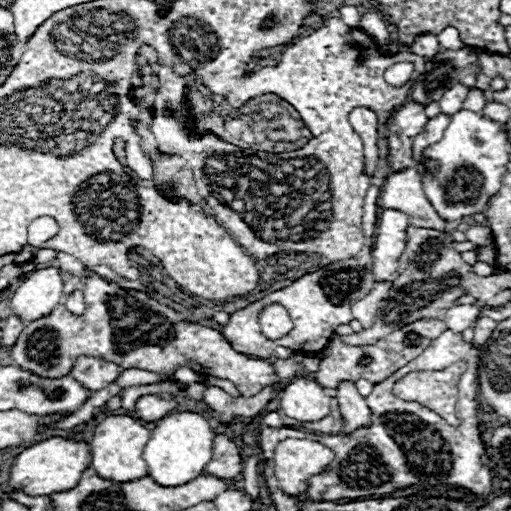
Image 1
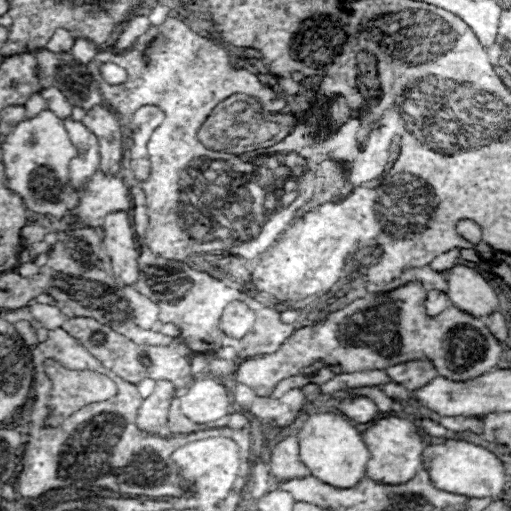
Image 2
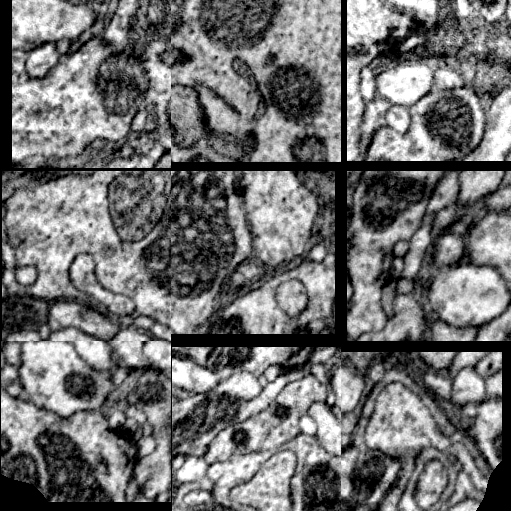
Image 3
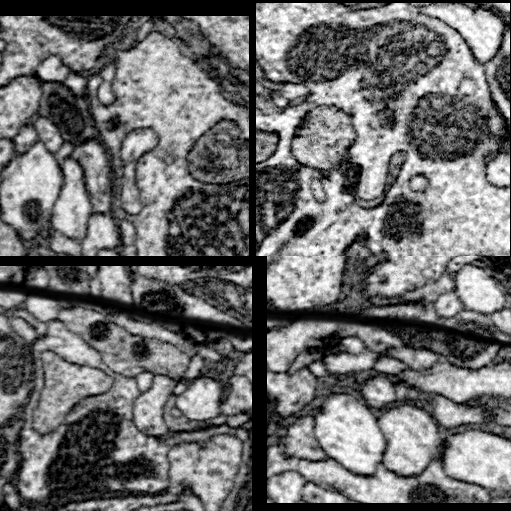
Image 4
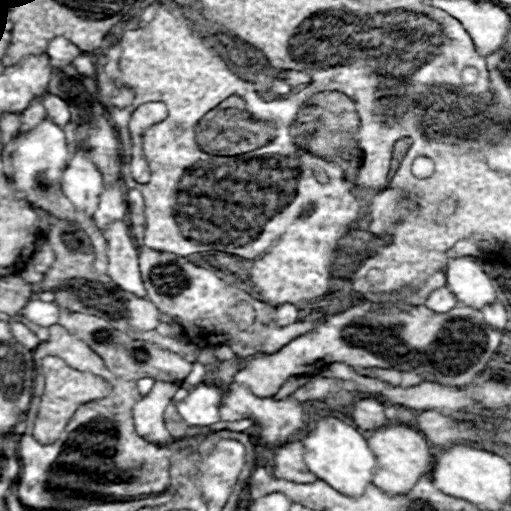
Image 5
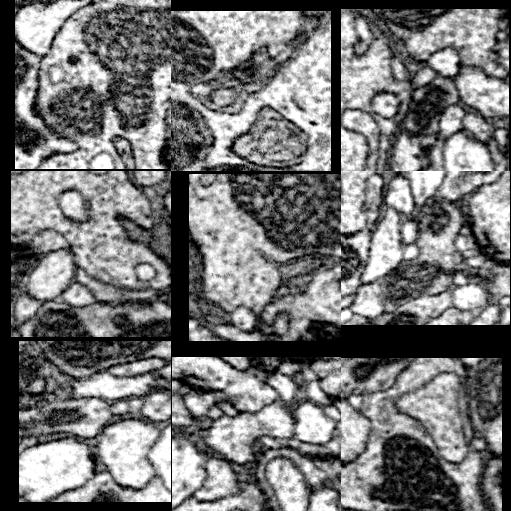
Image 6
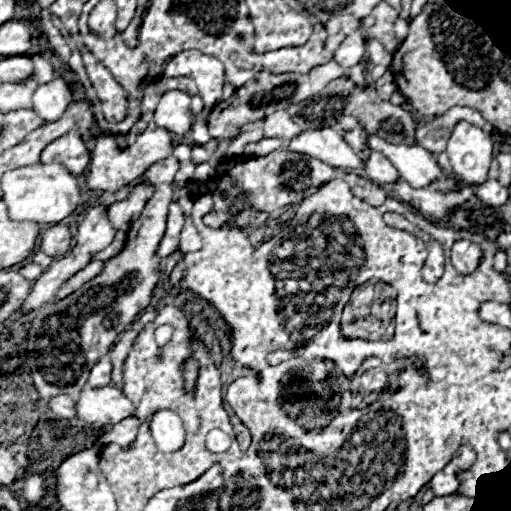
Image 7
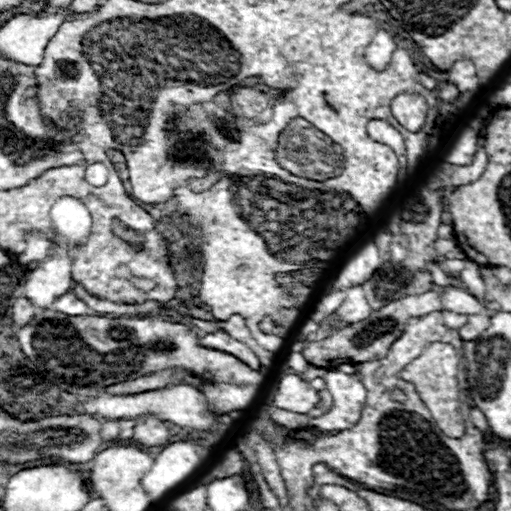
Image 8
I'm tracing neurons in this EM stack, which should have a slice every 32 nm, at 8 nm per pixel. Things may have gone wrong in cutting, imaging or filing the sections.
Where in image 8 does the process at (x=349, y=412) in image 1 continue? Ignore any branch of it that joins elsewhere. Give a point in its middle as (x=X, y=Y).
(x=348, y=391)

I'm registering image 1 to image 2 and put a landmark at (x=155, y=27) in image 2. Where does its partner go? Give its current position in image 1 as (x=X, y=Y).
(x=355, y=27)

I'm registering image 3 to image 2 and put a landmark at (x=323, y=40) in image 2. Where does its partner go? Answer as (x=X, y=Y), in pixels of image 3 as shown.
(x=123, y=79)

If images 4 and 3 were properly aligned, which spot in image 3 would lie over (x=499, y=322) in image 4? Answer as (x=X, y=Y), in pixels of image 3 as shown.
(x=442, y=83)

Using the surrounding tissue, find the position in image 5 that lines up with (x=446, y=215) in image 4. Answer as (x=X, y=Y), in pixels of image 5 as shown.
(x=449, y=198)

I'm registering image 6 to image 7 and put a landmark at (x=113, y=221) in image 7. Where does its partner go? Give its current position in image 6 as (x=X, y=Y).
(x=192, y=403)

